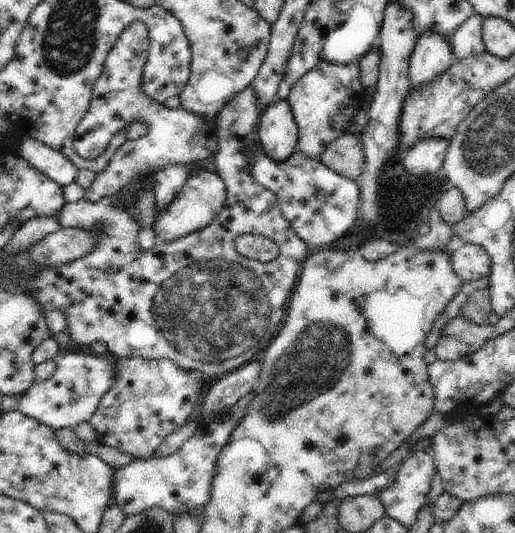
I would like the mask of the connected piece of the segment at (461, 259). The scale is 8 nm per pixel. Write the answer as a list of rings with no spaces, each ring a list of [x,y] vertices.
[[[474,243],[464,245],[451,252],[451,263],[454,272],[466,280],[480,280],[491,273],[491,258],[484,247]]]

